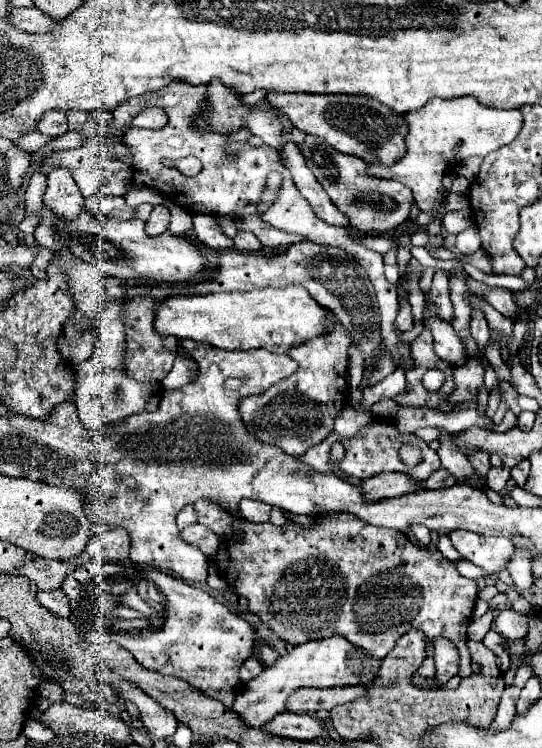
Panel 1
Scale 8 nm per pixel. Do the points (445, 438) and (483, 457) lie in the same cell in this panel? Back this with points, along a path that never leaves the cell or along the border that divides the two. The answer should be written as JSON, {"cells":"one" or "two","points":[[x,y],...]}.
{"cells":"two","points":[[466,482],[467,479],[475,477],[475,472],[473,471],[472,465],[469,463],[467,455]]}

